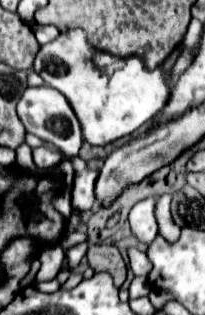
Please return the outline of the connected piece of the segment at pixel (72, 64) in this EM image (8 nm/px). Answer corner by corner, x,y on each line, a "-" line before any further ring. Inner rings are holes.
82,30
62,32
54,42
44,44
36,54
34,70
48,86
60,90
68,98
90,146
106,146
136,132
142,124
162,112
172,92
168,70
162,66
148,70
138,56
116,58
106,52
94,52

